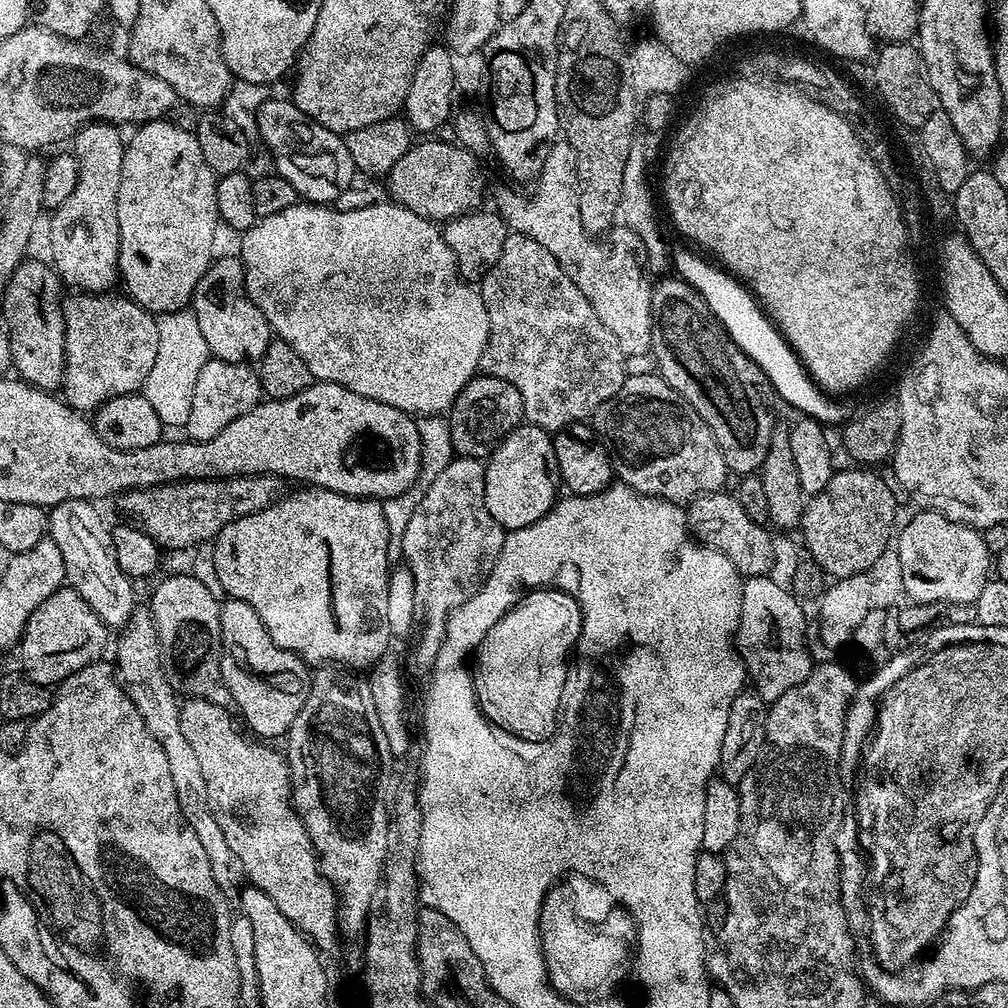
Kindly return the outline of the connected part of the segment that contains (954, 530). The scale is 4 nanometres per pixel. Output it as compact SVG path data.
M931 510L917 511L917 516L908 520L908 525L900 532L900 541L894 547L901 554L901 576L899 583L904 584L904 592L909 601L933 606L947 606L954 603L975 604L990 579L994 568L994 560L986 550L983 535L977 529L966 526L962 522L954 522L946 518L943 512Z

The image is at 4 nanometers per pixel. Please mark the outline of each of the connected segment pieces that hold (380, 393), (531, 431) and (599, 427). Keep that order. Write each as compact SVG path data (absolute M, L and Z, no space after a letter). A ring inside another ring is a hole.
M297 202L286 210L278 210L278 214L259 217L255 226L243 233L241 240L244 241L238 249L238 255L244 261L244 287L248 289L250 299L260 307L262 314L268 319L273 333L290 346L294 346L294 350L298 350L306 366L310 366L310 374L317 381L337 384L354 394L386 402L409 414L444 414L451 408L454 398L458 398L466 382L470 382L480 368L480 359L490 331L486 306L479 291L461 276L454 254L444 241L443 231L434 226L433 221L401 208L395 202L387 203L373 202L362 209L341 210L335 206Z
M522 422L511 434L505 436L487 457L484 464L486 510L490 510L494 522L498 522L505 530L530 526L556 505L558 499L556 491L561 491L562 481L558 470L558 458L554 458L552 438L553 433L538 427L537 424Z
M658 374L628 376L618 394L599 404L594 413L595 420L595 435L610 454L619 483L630 486L635 492L673 502L691 502L705 492L721 491L730 479L724 455L710 426L702 422L698 410L694 410L682 394L678 394L678 390L670 387Z

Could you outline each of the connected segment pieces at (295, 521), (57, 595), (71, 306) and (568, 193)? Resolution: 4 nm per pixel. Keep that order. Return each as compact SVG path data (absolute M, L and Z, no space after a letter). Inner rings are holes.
M304 486L297 496L285 494L264 510L258 510L256 514L246 514L246 518L238 518L234 522L224 525L224 529L216 536L212 548L212 560L210 566L216 571L217 578L221 583L223 591L231 599L246 602L262 618L270 638L282 650L290 650L295 656L300 657L309 666L340 666L345 664L348 668L371 669L373 665L385 659L388 643L394 640L387 622L387 588L390 573L390 563L387 558L387 550L390 547L388 541L388 516L379 499L365 498L362 496L347 496L341 492L335 492L329 488L318 488L315 486Z
M62 586L30 614L24 633L20 635L18 653L24 663L23 671L39 684L59 685L60 681L70 678L70 674L78 674L78 670L103 657L100 655L108 644L108 634L109 626L94 612L90 603L75 589Z
M76 290L63 297L64 306L64 383L63 399L81 414L95 413L106 402L119 396L139 393L153 369L158 353L157 317L147 308L136 303L131 296L121 294L101 294L87 290Z
M556 142L550 151L534 184L536 196L523 196L512 188L504 188L496 196L498 214L511 231L534 238L558 258L574 286L578 286L578 290L586 294L590 306L594 306L594 314L598 314L602 326L618 338L618 346L622 346L625 356L651 353L652 287L650 280L644 277L646 268L640 257L640 237L627 226L620 226L611 233L608 248L599 244L601 241L584 228L578 210L574 150L567 142Z

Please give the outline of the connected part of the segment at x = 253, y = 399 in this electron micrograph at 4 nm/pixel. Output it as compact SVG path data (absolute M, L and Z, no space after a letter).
M210 358L202 366L193 388L190 412L185 417L185 435L192 440L212 440L230 422L258 404L261 398L259 373L251 365Z

